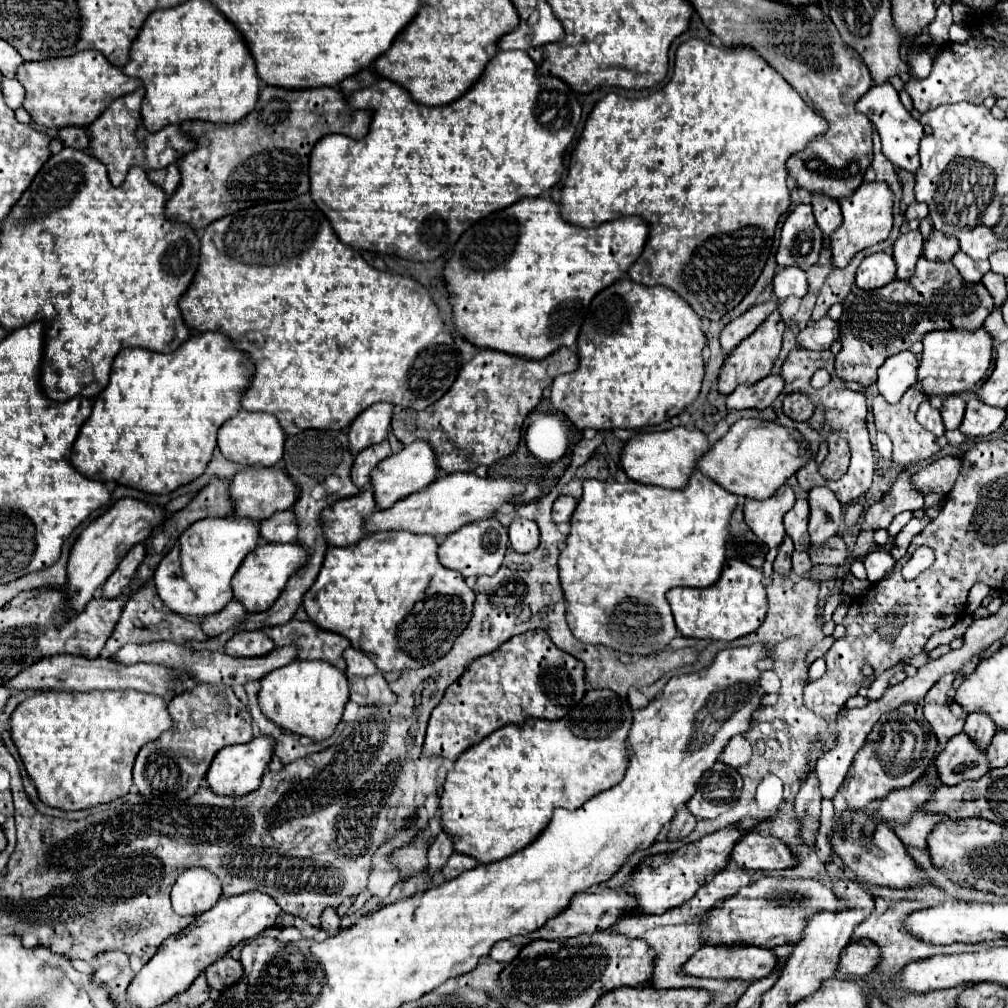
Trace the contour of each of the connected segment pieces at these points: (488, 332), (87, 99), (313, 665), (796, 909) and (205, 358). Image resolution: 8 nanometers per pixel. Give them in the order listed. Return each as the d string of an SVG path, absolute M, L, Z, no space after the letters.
M524 197L476 221L454 245L454 253L444 269L454 323L460 335L476 347L494 347L526 359L544 359L562 345L574 347L584 309L588 309L596 293L626 277L628 269L640 257L648 233L650 225L642 217L620 217L592 229L572 225L564 221L560 203L546 197Z
M84 51L72 57L32 61L20 65L16 79L2 81L2 93L10 109L18 109L24 103L24 109L32 115L36 123L50 129L62 129L68 125L90 125L104 109L108 109L114 99L136 91L140 85L140 79L122 73L118 67L108 63L102 53Z
M294 661L280 669L274 669L260 681L260 709L276 725L286 731L312 737L312 741L322 741L330 737L336 725L342 721L344 705L348 703L348 677L330 665L328 661Z
M762 877L736 895L718 901L716 907L704 913L698 925L706 945L724 945L728 949L736 945L754 945L774 949L798 941L808 917L820 909L844 909L826 883L816 879Z
M218 331L194 333L172 353L158 353L144 347L122 349L114 359L108 387L94 399L92 415L74 441L70 461L80 473L96 481L114 479L154 495L172 493L178 485L190 483L204 473L218 445L218 429L242 409L240 401L250 377L250 359L242 355L228 335Z

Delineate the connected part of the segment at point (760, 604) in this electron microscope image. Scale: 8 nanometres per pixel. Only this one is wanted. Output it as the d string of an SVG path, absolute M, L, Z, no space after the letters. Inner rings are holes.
M732 559L726 561L722 577L712 587L674 587L666 593L666 599L672 607L676 627L684 637L712 641L734 641L756 631L762 625L768 609L766 587L762 585L762 571L744 565L744 561Z

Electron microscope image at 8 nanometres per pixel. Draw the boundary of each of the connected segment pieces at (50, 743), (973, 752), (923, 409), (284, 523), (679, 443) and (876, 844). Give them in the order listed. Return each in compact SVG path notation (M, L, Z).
M106 689L88 693L66 691L40 691L22 701L10 717L12 739L20 751L22 763L34 781L40 799L58 809L78 811L100 803L110 803L124 797L132 785L132 765L138 751L172 729L172 717L164 699L132 689Z
M958 733L936 757L936 767L942 783L958 785L960 781L990 773L988 751L972 741L966 733Z
M924 401L918 409L918 423L922 427L926 427L932 435L936 437L942 437L944 435L944 423L942 423L942 417L940 417L940 411L934 409L928 401Z
M290 509L274 513L270 519L260 523L260 535L266 541L296 541L298 523L294 513Z
M674 427L668 431L646 431L636 433L632 439L626 441L620 463L624 467L624 473L628 479L644 483L644 485L658 485L666 489L682 489L694 471L696 461L704 455L704 451L710 449L710 443L706 435L698 429L686 429L686 427Z
M856 813L856 817L852 817L852 825L848 825L844 837L840 837L836 833L836 827L834 827L832 835L828 837L830 841L840 841L840 845L836 845L836 853L840 853L840 859L858 877L858 881L866 881L872 885L884 885L890 889L914 889L914 887L932 885L926 879L926 871L920 865L916 865L916 861L910 857L908 849L894 835L894 831L888 829L886 825L880 825L880 829L876 829L876 837L872 837L872 849L864 851L860 845L860 825L864 823L864 817L868 817L868 813Z

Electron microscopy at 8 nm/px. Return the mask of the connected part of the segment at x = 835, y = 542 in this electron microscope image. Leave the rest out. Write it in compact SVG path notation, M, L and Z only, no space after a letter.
M840 537L828 541L820 553L812 553L812 549L808 549L808 553L814 565L844 565L848 559L848 555L844 555L844 541Z

